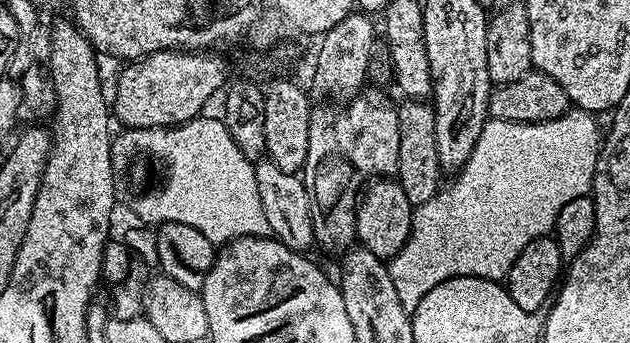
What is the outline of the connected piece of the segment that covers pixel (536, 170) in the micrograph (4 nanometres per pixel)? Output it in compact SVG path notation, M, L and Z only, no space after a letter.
M568 110L557 120L540 124L488 119L481 130L481 138L477 138L477 146L473 146L473 154L458 175L459 182L451 194L451 209L443 216L444 225L437 217L427 216L426 207L416 207L411 213L411 236L407 245L389 262L394 289L407 313L414 311L433 286L454 276L479 276L485 280L502 281L521 250L554 229L561 206L592 191L597 171L595 163L601 160L599 128L595 120L592 113L580 110Z

